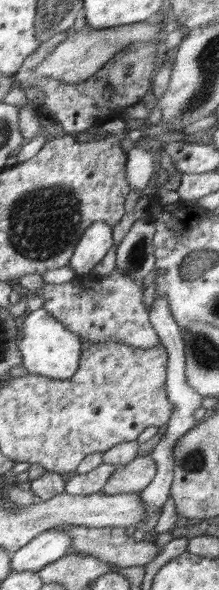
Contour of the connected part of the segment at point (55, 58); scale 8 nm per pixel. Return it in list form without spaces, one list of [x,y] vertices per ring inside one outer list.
[[[163,20],[102,29],[86,26],[79,32],[70,28],[69,36],[60,45],[57,45],[41,64],[37,65],[37,73],[65,82],[88,80],[90,76],[94,76],[104,64],[112,60],[118,52],[121,52],[130,44],[156,40],[161,28],[163,28]]]

